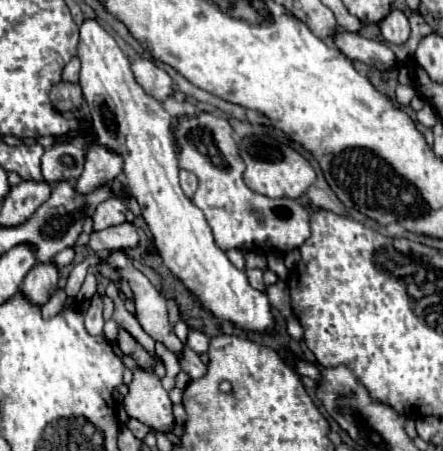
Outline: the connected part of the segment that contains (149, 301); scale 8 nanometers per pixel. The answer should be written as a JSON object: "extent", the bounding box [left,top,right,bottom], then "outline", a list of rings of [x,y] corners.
{"extent":[105,251,185,359],"outline":[[[113,251],[105,261],[117,269],[117,273],[129,283],[131,291],[135,293],[137,321],[141,323],[141,327],[155,341],[161,341],[169,351],[173,351],[177,359],[181,359],[185,345],[171,329],[167,303],[161,297],[161,293],[151,285],[151,281],[139,269],[133,267],[133,261],[125,251]]]}

